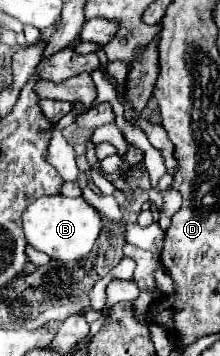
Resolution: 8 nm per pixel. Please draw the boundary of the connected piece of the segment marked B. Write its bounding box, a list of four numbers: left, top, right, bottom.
[22,195,102,261]

